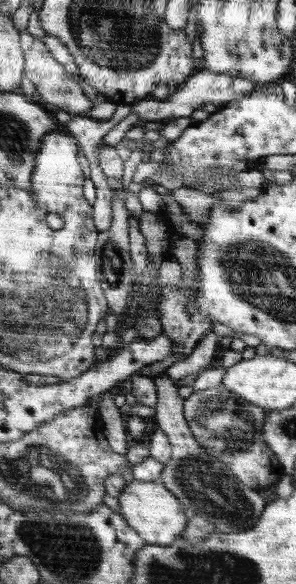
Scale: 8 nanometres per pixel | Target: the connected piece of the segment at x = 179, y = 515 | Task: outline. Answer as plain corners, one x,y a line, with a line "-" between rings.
137,481
125,485
118,498
121,516
125,517
131,528
137,530
146,543
169,545
171,541
181,539
181,533
188,527
188,517
181,501
160,481

